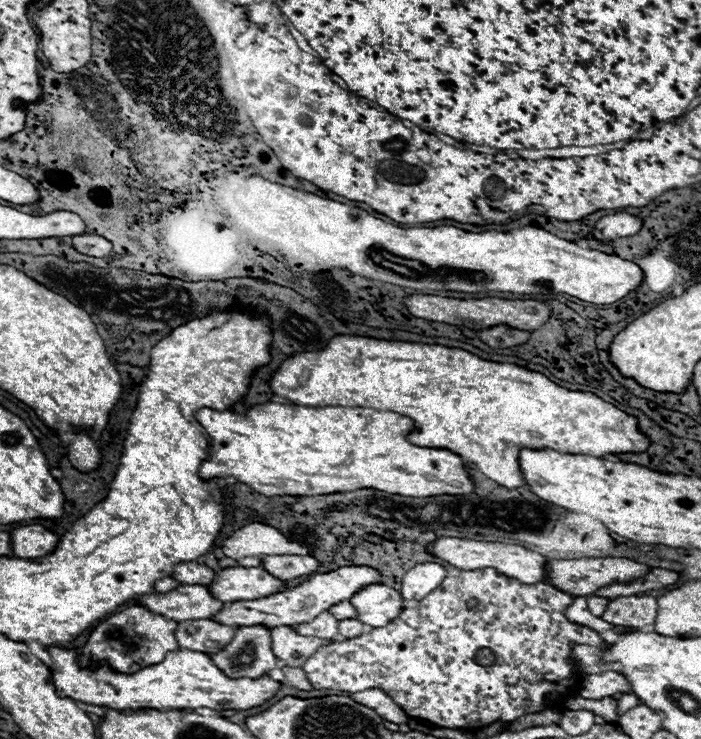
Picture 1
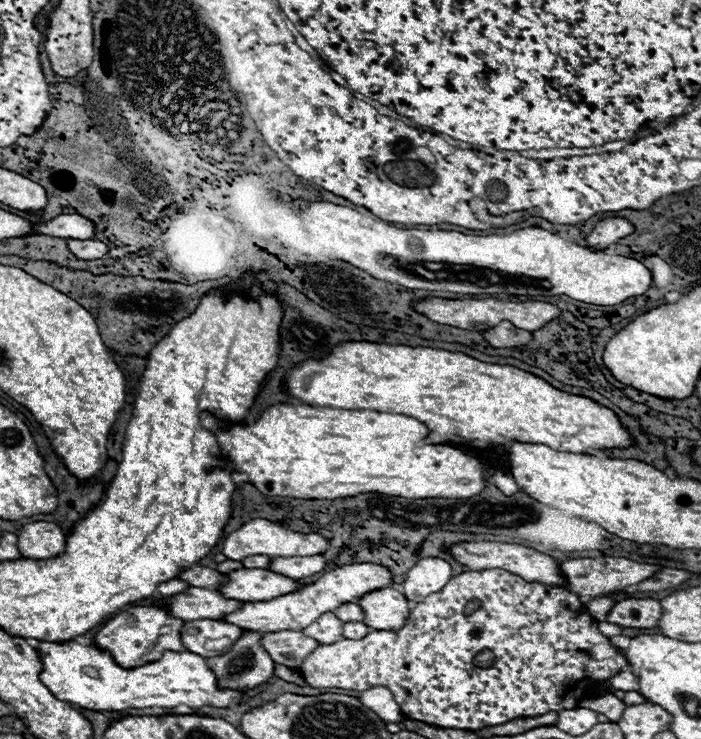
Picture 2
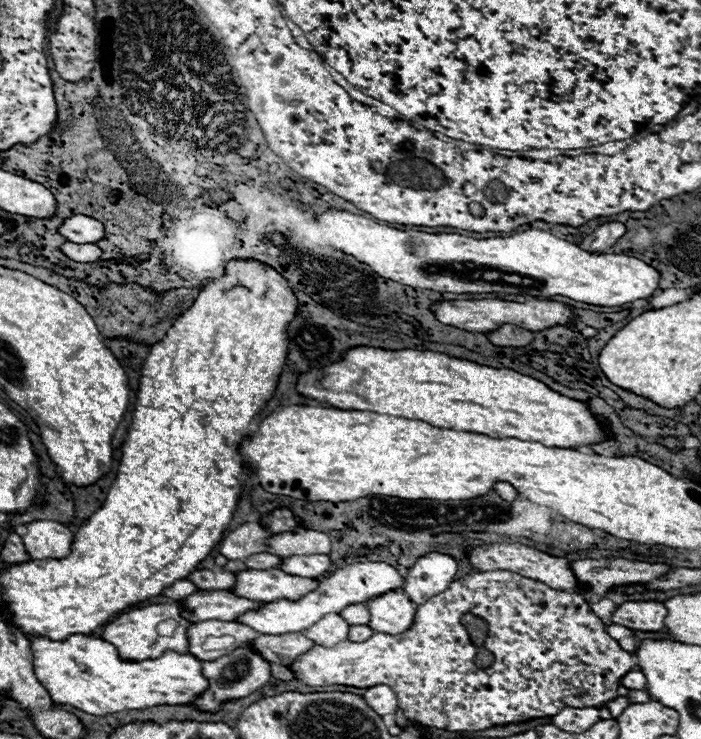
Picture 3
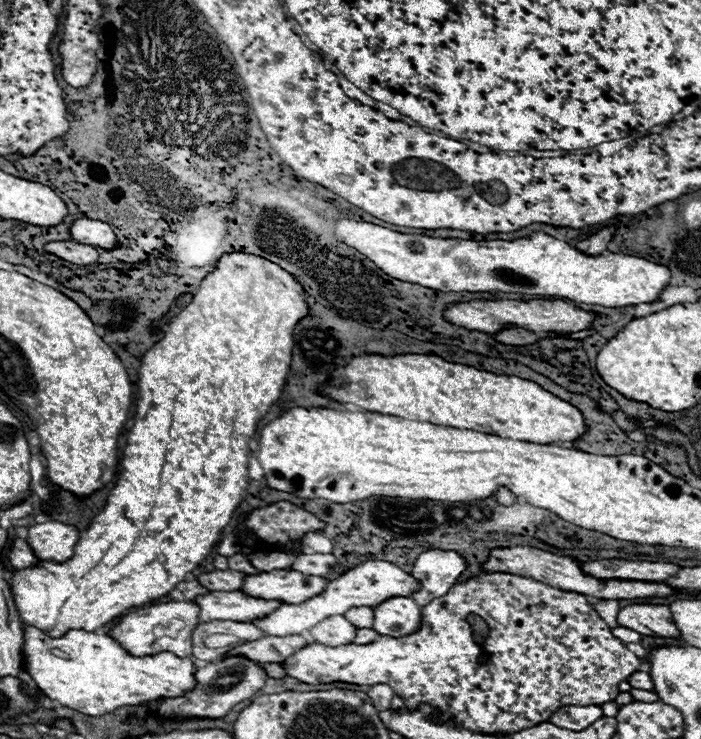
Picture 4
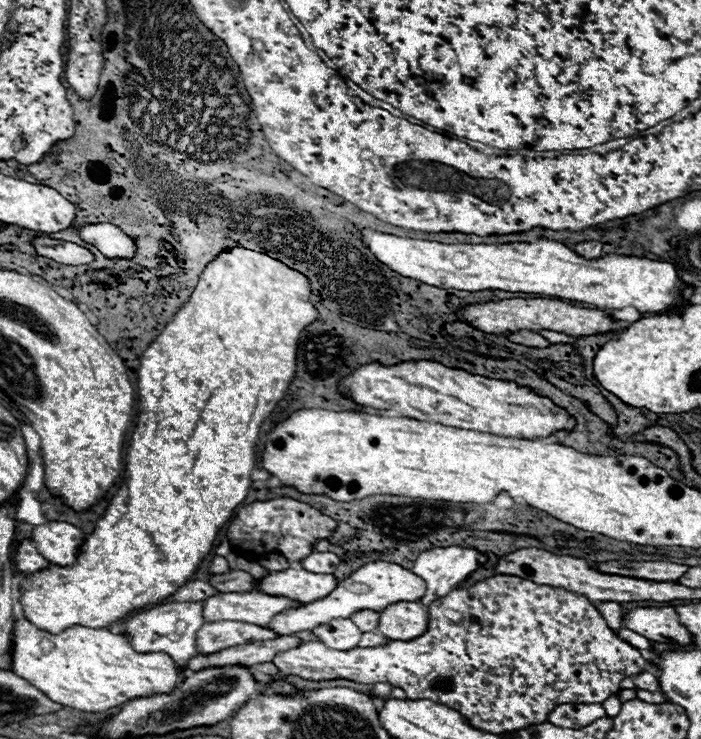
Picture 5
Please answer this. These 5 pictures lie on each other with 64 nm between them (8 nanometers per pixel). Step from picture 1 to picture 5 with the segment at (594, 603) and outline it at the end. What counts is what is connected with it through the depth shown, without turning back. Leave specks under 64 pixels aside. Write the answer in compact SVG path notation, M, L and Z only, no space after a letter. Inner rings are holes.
M600 602L600 604L594 604L596 610L600 610L602 618L608 622L608 626L616 632L622 628L622 608L620 604L616 602Z

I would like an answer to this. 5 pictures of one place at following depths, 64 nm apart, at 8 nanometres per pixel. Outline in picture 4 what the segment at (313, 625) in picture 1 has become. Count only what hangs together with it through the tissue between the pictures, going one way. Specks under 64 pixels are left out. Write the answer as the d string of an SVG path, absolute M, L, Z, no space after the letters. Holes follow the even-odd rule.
M344 616L326 618L324 622L318 622L312 630L308 630L308 636L312 642L324 644L324 646L340 646L350 644L356 636L356 626L352 626Z

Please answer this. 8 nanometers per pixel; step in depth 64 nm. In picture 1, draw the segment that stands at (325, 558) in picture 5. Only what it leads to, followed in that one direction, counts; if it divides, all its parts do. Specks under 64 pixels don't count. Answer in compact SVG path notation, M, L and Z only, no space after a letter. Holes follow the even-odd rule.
M274 554L264 556L260 564L268 574L278 580L292 580L304 574L312 574L318 568L318 560L312 556L296 556L296 554Z

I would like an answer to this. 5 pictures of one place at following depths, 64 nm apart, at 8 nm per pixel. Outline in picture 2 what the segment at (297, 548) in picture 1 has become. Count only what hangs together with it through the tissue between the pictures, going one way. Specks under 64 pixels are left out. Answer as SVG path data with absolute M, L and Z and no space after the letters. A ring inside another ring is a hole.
M252 520L244 524L240 530L232 532L224 542L222 542L222 554L230 560L244 560L248 556L256 554L266 554L270 558L274 556L314 556L326 552L326 538L318 534L296 534L290 530L284 530L282 526L276 526L268 520Z

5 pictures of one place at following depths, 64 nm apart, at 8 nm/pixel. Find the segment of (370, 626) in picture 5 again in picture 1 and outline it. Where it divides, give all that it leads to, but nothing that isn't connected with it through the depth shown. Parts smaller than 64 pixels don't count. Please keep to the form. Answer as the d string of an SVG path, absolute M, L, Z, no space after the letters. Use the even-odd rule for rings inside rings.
M340 602L340 604L332 606L328 612L330 612L334 618L338 618L338 620L344 620L344 618L356 618L356 612L354 612L354 608L350 606L350 602Z

